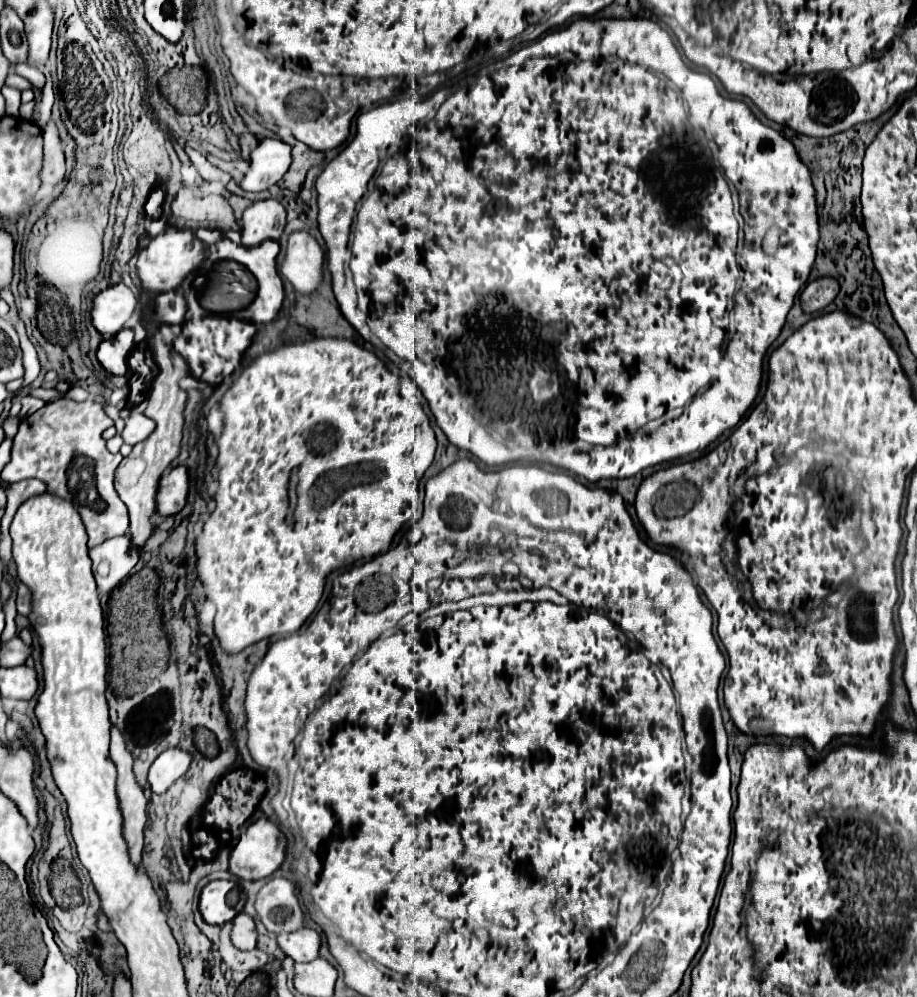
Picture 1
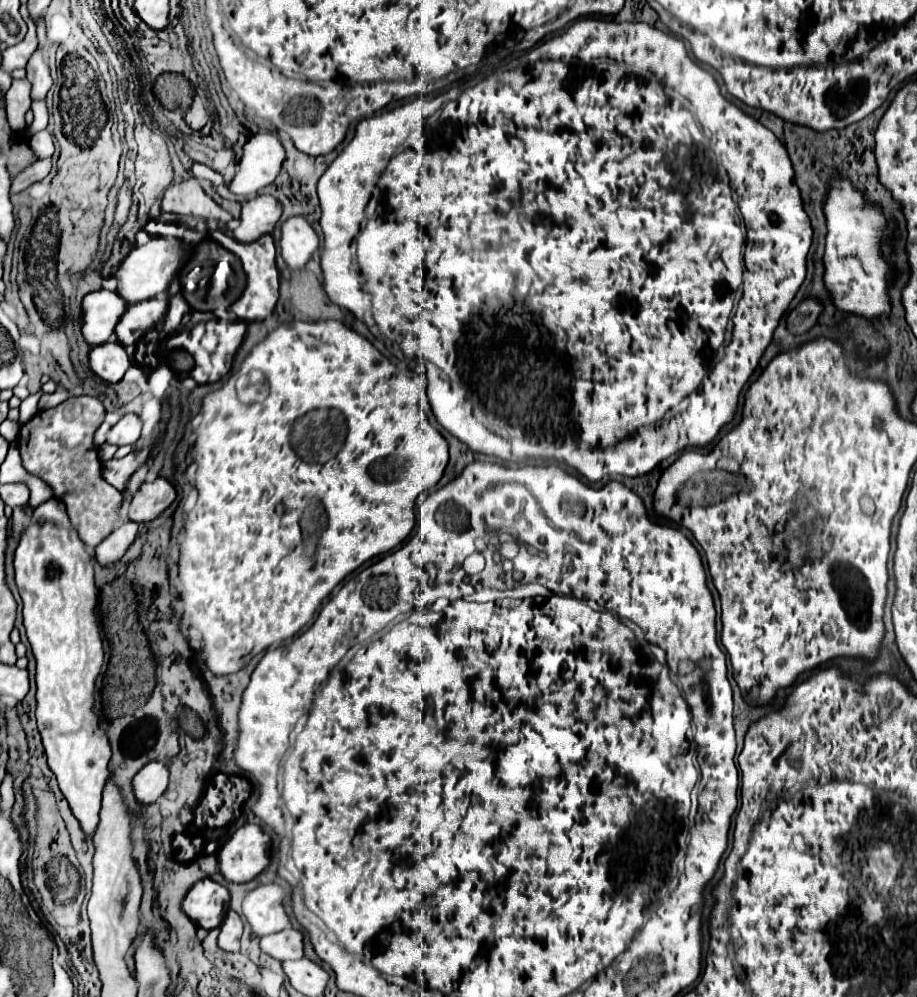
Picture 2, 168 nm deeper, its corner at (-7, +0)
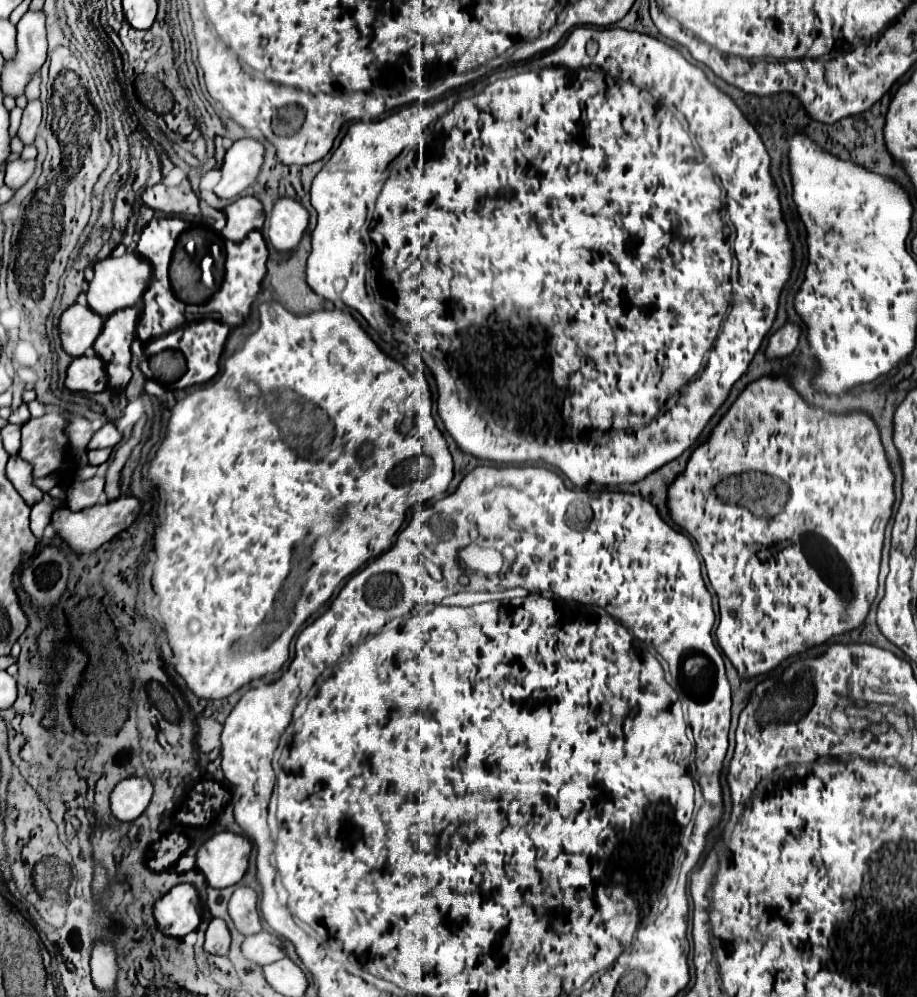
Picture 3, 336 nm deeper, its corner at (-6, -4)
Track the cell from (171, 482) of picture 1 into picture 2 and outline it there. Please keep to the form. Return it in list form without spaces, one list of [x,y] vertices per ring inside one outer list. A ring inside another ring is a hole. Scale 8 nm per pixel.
[[[157,477],[151,483],[143,483],[139,487],[139,491],[131,497],[131,509],[129,509],[129,517],[131,521],[137,523],[145,523],[145,521],[153,521],[155,517],[159,517],[173,501],[177,499],[177,491],[173,487],[171,481],[167,481],[165,477]]]

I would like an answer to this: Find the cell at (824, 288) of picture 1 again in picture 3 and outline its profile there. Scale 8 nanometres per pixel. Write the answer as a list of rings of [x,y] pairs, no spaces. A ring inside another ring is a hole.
[[[786,323],[782,329],[778,329],[774,335],[770,335],[768,347],[766,347],[766,357],[780,359],[780,357],[790,355],[798,345],[798,335],[800,335],[800,327],[794,323]]]

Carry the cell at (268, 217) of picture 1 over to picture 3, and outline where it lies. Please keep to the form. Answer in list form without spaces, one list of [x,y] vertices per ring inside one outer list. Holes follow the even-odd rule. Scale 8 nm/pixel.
[[[238,197],[224,209],[226,227],[222,235],[230,241],[242,241],[252,229],[262,229],[264,211],[256,197]]]

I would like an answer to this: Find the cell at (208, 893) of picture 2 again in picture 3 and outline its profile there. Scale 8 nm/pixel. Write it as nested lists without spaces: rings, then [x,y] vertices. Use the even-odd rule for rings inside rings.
[[[184,883],[172,887],[154,905],[158,931],[168,937],[184,937],[200,925],[200,899],[196,887]]]

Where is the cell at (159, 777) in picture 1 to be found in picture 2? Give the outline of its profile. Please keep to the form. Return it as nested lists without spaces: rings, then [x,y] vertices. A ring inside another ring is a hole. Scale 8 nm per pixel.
[[[165,761],[147,763],[135,777],[135,797],[141,803],[155,803],[169,785],[169,765]]]

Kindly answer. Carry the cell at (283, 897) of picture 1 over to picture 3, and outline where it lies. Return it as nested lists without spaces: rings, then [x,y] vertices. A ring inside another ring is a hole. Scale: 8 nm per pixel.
[[[236,887],[228,901],[228,915],[242,935],[254,935],[256,931],[262,931],[258,915],[258,895],[250,887]]]

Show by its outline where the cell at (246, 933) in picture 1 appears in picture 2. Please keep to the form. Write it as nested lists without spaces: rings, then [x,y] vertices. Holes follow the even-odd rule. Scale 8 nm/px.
[[[229,911],[221,923],[219,947],[225,951],[239,951],[241,935],[243,935],[243,919],[235,911]]]

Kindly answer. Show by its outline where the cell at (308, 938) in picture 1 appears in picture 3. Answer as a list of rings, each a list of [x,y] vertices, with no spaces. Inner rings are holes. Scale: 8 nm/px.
[[[260,931],[256,935],[248,935],[242,943],[242,955],[256,963],[256,965],[268,965],[276,959],[286,957],[282,943],[276,935],[268,933],[268,931]]]

